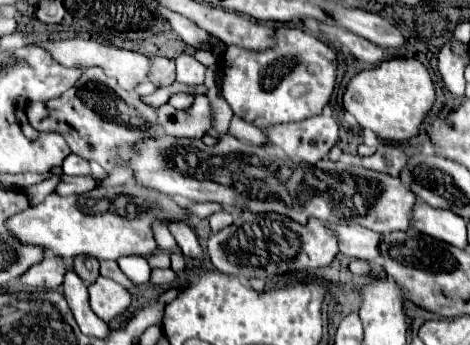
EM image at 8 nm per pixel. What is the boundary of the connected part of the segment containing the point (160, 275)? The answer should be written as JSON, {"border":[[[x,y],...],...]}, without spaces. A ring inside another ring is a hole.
{"border":[[[152,270],[152,284],[172,284],[176,280],[176,274],[172,270]]]}

